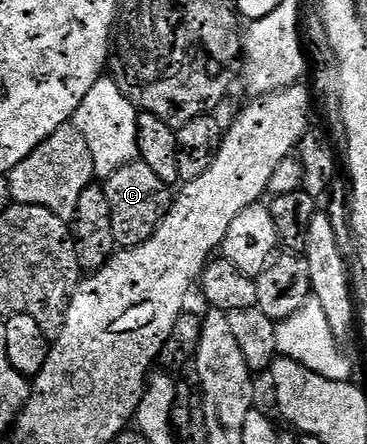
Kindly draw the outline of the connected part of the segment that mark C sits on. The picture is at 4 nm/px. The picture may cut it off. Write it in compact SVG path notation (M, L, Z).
M141 161L116 169L116 173L112 173L104 180L104 188L111 210L112 233L115 234L115 241L119 248L135 247L148 241L148 237L156 233L156 229L170 211L171 184L160 181L155 171L148 169L148 165Z

